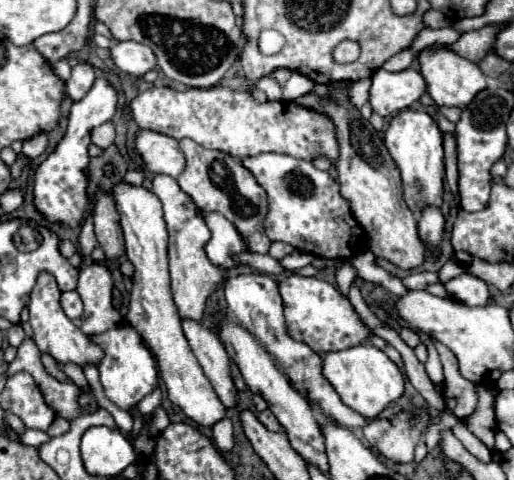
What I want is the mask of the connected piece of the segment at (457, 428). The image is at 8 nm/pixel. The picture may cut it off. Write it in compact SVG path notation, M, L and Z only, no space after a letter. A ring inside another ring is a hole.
M458 421L458 423L452 427L452 433L460 439L460 443L462 443L478 461L482 461L482 463L490 463L490 461L492 461L492 453L488 451L488 447L486 447L476 435L472 435L462 421Z

